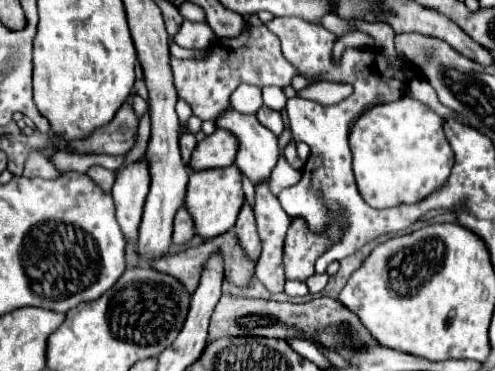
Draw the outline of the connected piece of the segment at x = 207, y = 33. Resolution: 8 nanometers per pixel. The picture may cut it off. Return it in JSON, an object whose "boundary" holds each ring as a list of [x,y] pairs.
{"boundary":[[[183,21],[179,33],[175,35],[175,43],[181,47],[201,47],[207,49],[209,43],[215,43],[215,33],[207,23],[191,23]]]}

